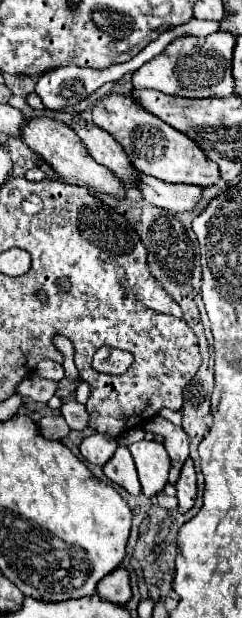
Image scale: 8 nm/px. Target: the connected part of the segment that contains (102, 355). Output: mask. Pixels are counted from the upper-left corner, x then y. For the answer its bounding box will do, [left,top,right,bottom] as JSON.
[92,347,133,375]

